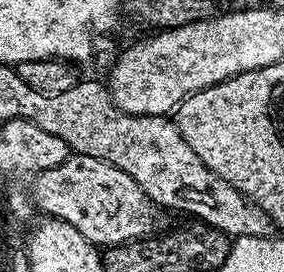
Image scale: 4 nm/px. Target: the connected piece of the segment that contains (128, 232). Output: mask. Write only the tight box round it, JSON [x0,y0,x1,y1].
[31,153,159,248]

